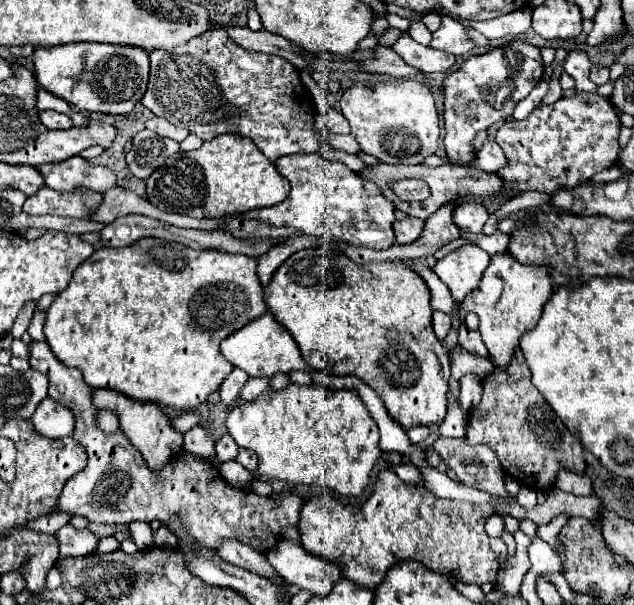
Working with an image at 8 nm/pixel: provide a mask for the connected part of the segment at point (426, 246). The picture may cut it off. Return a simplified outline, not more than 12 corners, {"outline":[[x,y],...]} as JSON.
{"outline":[[445,203],[425,223],[423,235],[411,245],[385,251],[339,251],[357,263],[423,259],[445,243],[459,239],[453,225],[455,205]]}

